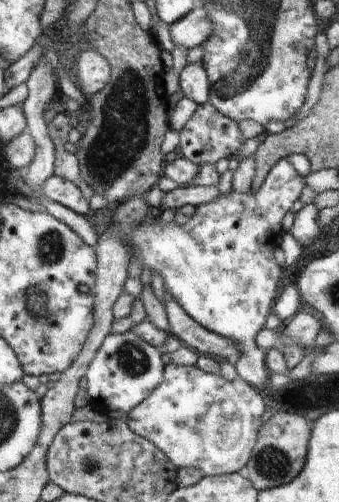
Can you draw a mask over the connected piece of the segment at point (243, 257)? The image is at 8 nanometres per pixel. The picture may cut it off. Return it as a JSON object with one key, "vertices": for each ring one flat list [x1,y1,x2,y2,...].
{"vertices":[[285,158,277,160,263,180,258,192,251,193,249,190,242,194,231,190,227,195,220,195,215,201,197,207,195,214,182,226,173,222,163,226,159,218,151,222,143,218,143,221,137,221,128,230,126,240,126,246,130,249,130,262,139,261,142,270,159,273,165,283,165,291,179,302,190,318,206,330,238,343,242,351,235,364,238,377,259,391,267,387,270,376,266,368,266,354,256,346,256,337,265,326,265,318,269,316,277,294,277,264,273,260,273,250,283,236,281,220,285,212,291,210,293,202,297,202,306,182]]}

